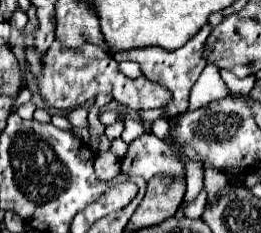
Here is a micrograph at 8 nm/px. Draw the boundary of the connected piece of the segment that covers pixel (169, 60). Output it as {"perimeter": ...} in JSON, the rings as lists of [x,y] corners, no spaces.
{"perimeter":[[[203,25],[193,39],[189,39],[183,47],[179,47],[175,51],[165,51],[163,47],[145,47],[145,49],[143,47],[137,47],[133,51],[115,51],[113,55],[115,55],[117,61],[125,61],[125,59],[137,61],[141,65],[143,75],[149,81],[155,81],[155,83],[167,87],[169,93],[171,93],[171,101],[163,107],[163,111],[165,111],[165,117],[175,117],[175,115],[187,111],[191,87],[193,87],[193,83],[197,81],[197,77],[201,75],[201,71],[207,65],[207,61],[203,57],[203,45],[205,45],[209,33],[211,33],[211,27],[209,25]]]}

